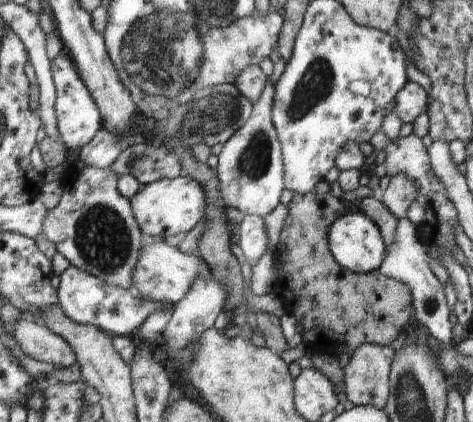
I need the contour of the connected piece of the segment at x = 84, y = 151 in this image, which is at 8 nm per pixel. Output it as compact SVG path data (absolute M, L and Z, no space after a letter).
M102 128L92 141L81 147L79 159L90 167L106 169L112 167L123 149L120 137Z

